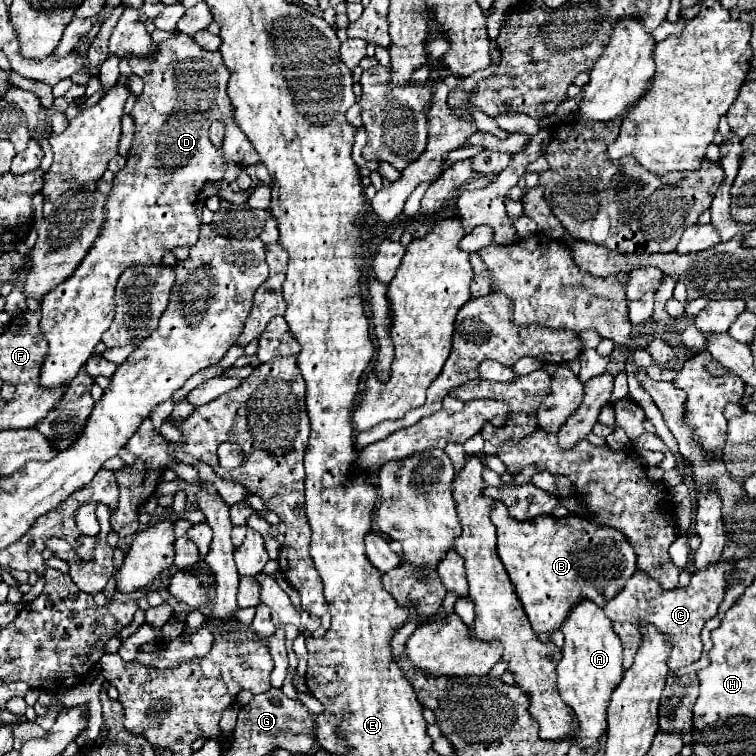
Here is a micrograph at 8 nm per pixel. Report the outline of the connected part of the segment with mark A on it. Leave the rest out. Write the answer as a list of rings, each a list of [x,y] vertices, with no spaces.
[[[579,602],[575,610],[563,622],[561,632],[565,644],[561,648],[561,660],[557,664],[557,688],[567,706],[573,708],[577,716],[577,742],[581,748],[599,748],[599,736],[607,728],[605,710],[611,692],[621,682],[623,676],[623,648],[619,636],[615,636],[613,622],[603,614],[603,608],[595,602]]]

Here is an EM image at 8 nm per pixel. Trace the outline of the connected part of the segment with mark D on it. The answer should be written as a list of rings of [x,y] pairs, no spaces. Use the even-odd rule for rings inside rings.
[[[175,34],[173,38],[161,42],[159,50],[151,54],[151,58],[131,58],[131,68],[133,74],[145,82],[145,88],[131,112],[131,118],[135,122],[135,138],[127,154],[125,168],[119,170],[113,178],[113,188],[105,202],[105,222],[101,226],[101,234],[93,242],[91,252],[87,252],[81,266],[77,266],[65,282],[45,294],[41,302],[43,316],[39,326],[49,344],[49,352],[43,360],[39,376],[39,384],[45,390],[65,388],[93,354],[95,344],[101,340],[101,334],[113,322],[113,290],[121,272],[133,264],[161,264],[163,252],[173,250],[175,246],[193,246],[197,242],[201,224],[201,220],[195,216],[195,202],[201,188],[209,180],[223,178],[227,164],[247,168],[259,162],[257,152],[235,152],[233,140],[237,140],[239,134],[233,138],[233,106],[227,96],[229,74],[219,52],[201,48],[197,42],[189,40],[187,34]],[[213,120],[223,120],[227,124],[221,148],[213,146],[209,140],[209,124]]]

